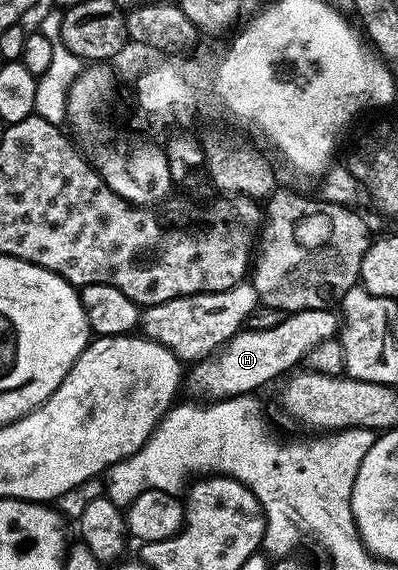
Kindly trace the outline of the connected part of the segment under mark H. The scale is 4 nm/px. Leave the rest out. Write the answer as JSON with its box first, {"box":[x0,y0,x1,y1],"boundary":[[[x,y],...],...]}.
{"box":[187,308,339,402],"boundary":[[[332,308],[304,309],[280,318],[266,329],[249,329],[236,333],[226,341],[216,353],[196,362],[187,373],[187,387],[194,393],[194,398],[206,402],[224,401],[227,397],[243,397],[256,394],[260,385],[273,381],[276,377],[284,378],[290,371],[296,370],[297,364],[304,362],[310,350],[321,341],[336,338],[339,333],[339,317]]]}

